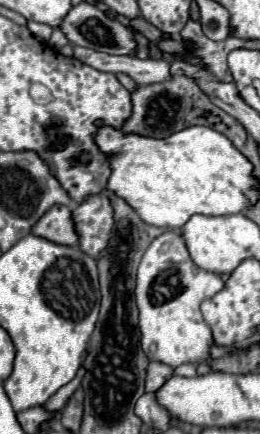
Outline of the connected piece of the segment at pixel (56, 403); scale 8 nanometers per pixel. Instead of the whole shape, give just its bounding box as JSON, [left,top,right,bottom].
[47,368,83,410]

